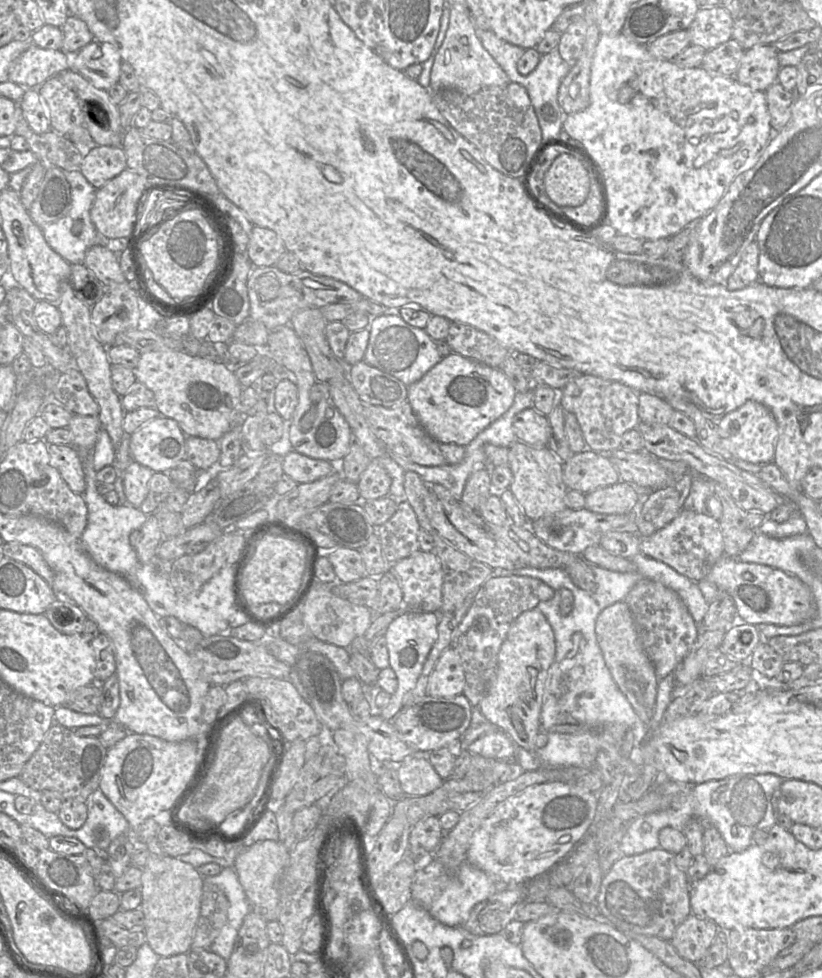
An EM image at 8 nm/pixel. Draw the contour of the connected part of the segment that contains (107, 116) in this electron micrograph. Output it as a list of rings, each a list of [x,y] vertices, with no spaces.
[[[72,69],[60,72],[57,76],[76,94],[84,116],[84,126],[95,143],[98,146],[121,147],[125,130],[120,123],[118,105],[111,101],[108,91],[94,87],[86,78]]]

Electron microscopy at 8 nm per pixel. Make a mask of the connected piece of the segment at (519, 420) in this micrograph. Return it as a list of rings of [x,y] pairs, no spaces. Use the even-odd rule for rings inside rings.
[[[533,407],[517,413],[513,419],[512,428],[515,439],[529,447],[544,447],[548,444],[549,421]]]

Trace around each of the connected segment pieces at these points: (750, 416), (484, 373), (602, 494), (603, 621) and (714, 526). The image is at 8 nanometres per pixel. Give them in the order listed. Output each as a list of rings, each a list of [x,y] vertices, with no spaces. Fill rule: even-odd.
[[[754,400],[746,401],[739,408],[722,416],[718,428],[719,435],[726,441],[728,448],[736,458],[761,465],[773,461],[778,426],[771,410],[762,403]]]
[[[451,353],[442,357],[421,379],[408,386],[407,401],[432,438],[439,443],[465,447],[510,408],[516,393],[500,368]]]
[[[619,481],[585,494],[584,508],[598,514],[622,515],[632,512],[638,500],[637,489],[627,482]]]
[[[621,601],[616,602],[611,606],[605,608],[599,614],[596,620],[595,632],[597,642],[602,651],[606,666],[609,669],[613,680],[615,681],[619,690],[624,694],[626,699],[629,701],[634,711],[639,716],[640,720],[648,728],[649,733],[650,721],[653,718],[654,709],[656,706],[657,687],[659,679],[656,675],[655,668],[651,660],[646,655],[641,646],[641,642],[634,623],[634,619],[628,605],[624,601]]]
[[[683,508],[667,526],[650,536],[641,536],[640,551],[643,555],[664,562],[678,573],[699,582],[706,578],[724,555],[720,522],[709,514],[696,513]]]

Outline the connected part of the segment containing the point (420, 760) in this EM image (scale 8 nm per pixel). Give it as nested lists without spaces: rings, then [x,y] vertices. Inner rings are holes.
[[[415,751],[396,765],[397,777],[404,795],[425,796],[444,782],[427,759],[427,753]]]

